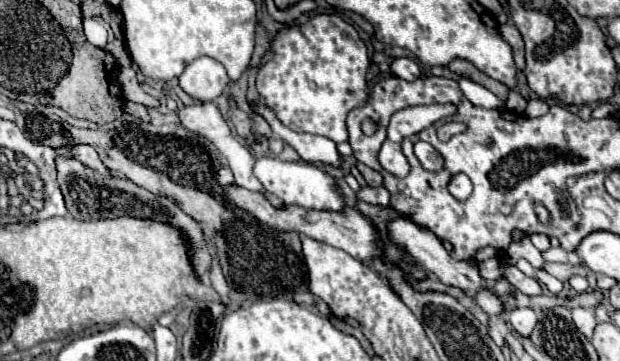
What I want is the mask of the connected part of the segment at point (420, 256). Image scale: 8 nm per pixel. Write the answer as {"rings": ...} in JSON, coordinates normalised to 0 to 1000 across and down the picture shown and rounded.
{"rings":[[[640,604],[640,609],[627,615],[627,654],[631,654],[631,670],[650,681],[685,748],[698,753],[715,787],[734,792],[734,798],[747,803],[789,881],[798,881],[798,875],[805,881],[805,875],[811,870],[811,842],[808,842],[808,831],[802,825],[798,809],[792,809],[792,803],[782,792],[782,776],[773,765],[769,731],[756,731],[753,720],[734,720],[734,715],[727,715],[727,704],[715,687],[715,676],[708,670],[708,659],[705,659],[695,637],[689,637],[689,632],[676,626],[676,620],[669,620],[666,609]]]}

